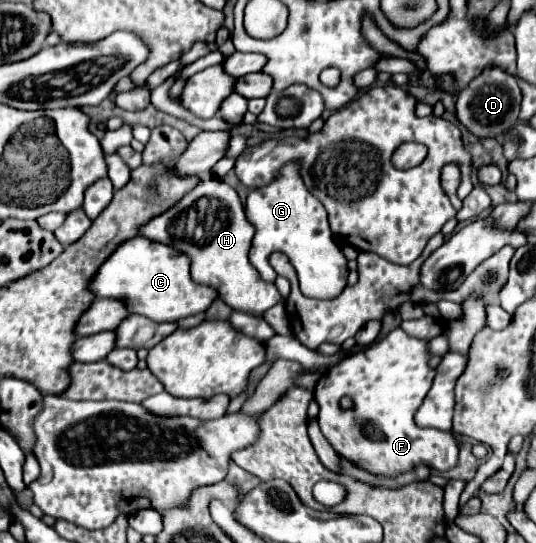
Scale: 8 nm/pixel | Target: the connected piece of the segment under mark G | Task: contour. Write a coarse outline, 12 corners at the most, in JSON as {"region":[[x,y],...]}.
{"region":[[299,162],[253,190],[249,262],[283,252],[307,298],[343,292],[347,258]]}

